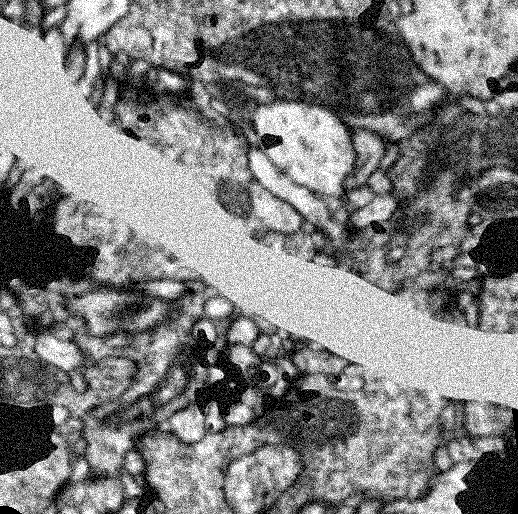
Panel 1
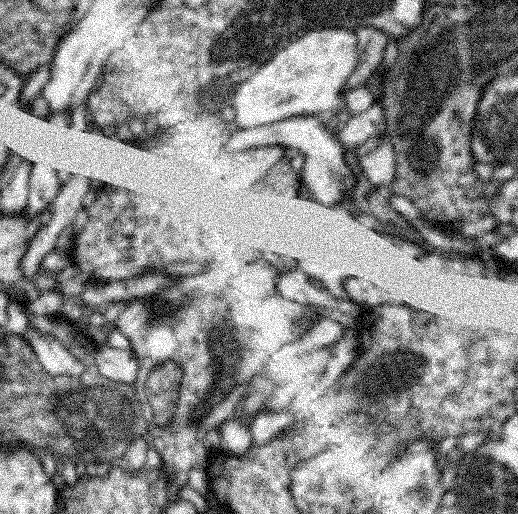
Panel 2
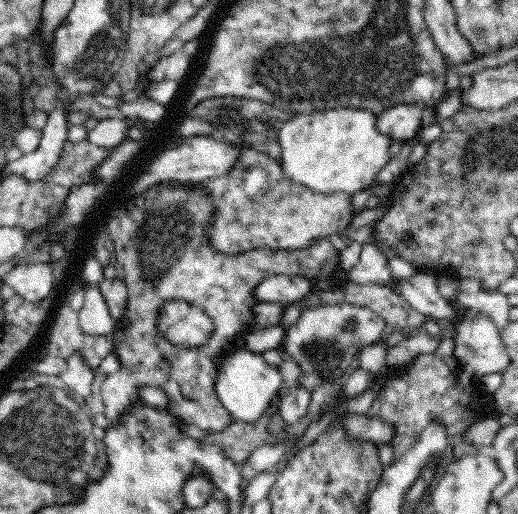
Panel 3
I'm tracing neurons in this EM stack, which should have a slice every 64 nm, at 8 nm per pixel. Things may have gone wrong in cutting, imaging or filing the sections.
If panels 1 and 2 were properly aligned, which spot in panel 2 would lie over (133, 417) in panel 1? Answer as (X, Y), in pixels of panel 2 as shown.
(189, 432)

